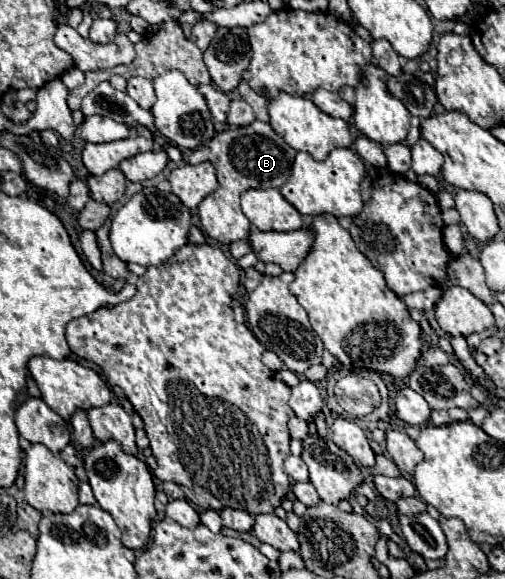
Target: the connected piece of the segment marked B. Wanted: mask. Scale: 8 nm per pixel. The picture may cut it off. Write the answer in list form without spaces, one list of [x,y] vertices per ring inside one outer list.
[[[256,120],[254,124],[248,124],[248,126],[242,126],[242,128],[228,128],[220,134],[216,134],[206,146],[194,150],[190,154],[190,164],[198,164],[198,162],[212,162],[214,168],[216,168],[216,176],[218,176],[218,182],[220,182],[220,188],[216,192],[212,192],[210,196],[206,196],[200,206],[198,206],[198,216],[200,216],[200,224],[204,228],[204,232],[218,240],[220,244],[232,244],[236,240],[246,240],[248,234],[250,234],[250,220],[242,214],[242,208],[240,208],[240,194],[250,190],[250,188],[280,188],[288,182],[290,174],[292,174],[292,162],[294,162],[294,156],[296,156],[296,150],[292,146],[288,146],[284,142],[282,136],[278,136],[274,132],[274,128],[266,122],[260,122]]]

